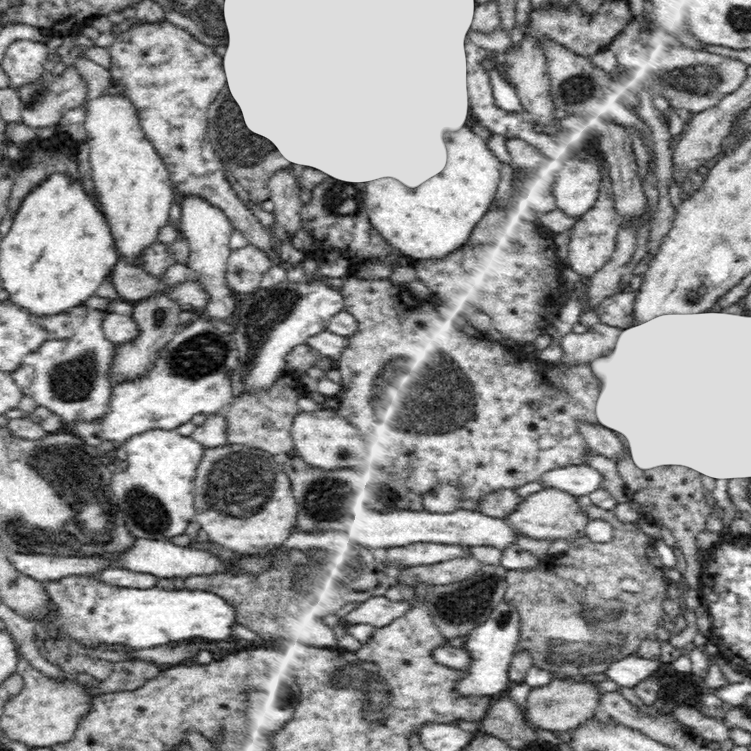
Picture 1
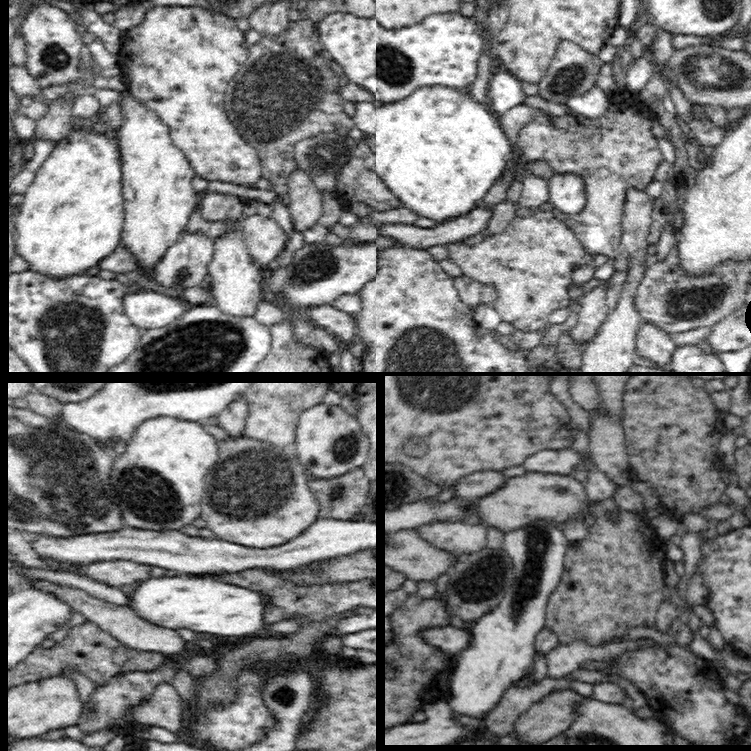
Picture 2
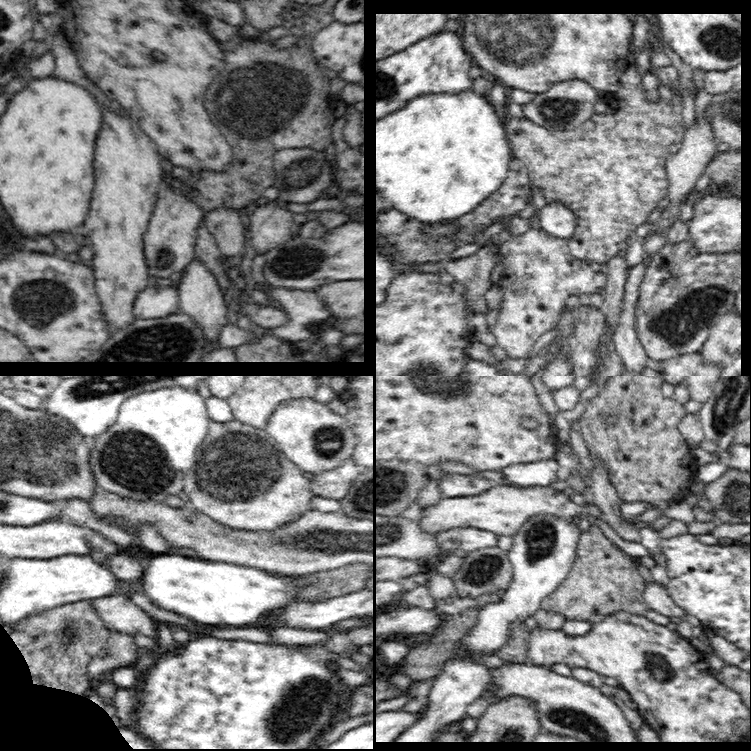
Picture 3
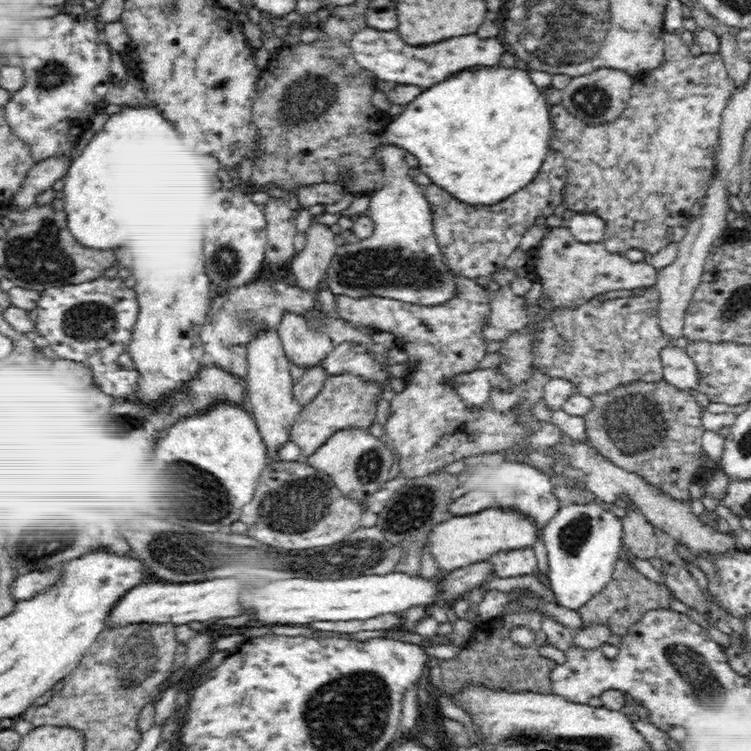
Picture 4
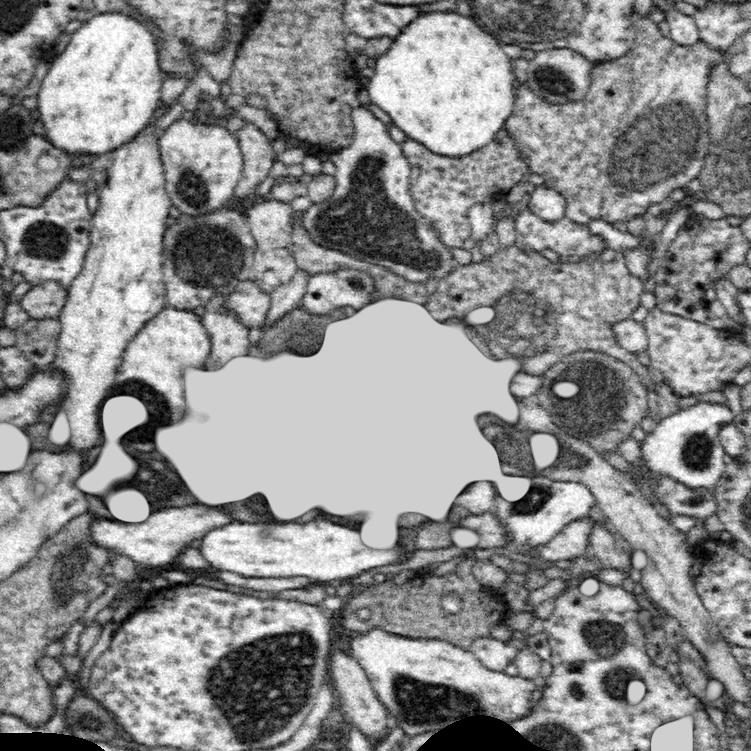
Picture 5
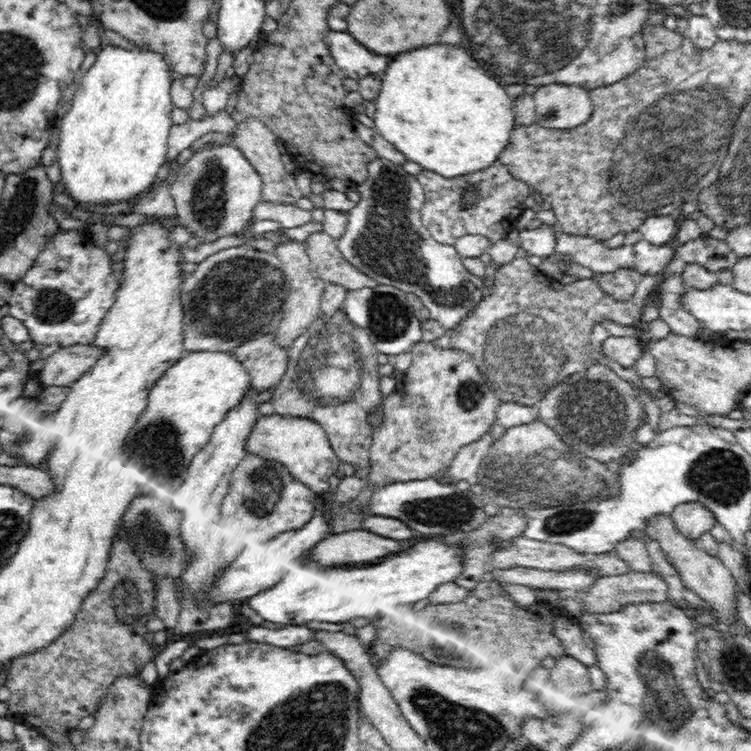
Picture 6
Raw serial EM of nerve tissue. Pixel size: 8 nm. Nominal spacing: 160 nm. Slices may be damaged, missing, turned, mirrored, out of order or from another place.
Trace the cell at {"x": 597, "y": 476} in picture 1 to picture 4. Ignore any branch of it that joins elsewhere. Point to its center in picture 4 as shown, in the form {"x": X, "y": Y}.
{"x": 518, "y": 487}

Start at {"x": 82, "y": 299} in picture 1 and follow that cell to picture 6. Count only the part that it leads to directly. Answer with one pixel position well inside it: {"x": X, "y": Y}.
{"x": 116, "y": 138}

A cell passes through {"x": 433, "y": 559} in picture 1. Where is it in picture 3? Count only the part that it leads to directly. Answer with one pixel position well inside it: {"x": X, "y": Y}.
{"x": 469, "y": 539}

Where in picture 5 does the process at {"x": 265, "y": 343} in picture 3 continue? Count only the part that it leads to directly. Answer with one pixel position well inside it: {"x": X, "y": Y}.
{"x": 304, "y": 343}

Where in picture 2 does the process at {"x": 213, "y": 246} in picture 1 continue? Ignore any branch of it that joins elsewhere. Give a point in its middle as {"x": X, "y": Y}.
{"x": 237, "y": 289}

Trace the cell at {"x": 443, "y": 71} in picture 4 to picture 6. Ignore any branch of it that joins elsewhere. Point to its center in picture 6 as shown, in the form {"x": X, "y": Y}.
{"x": 355, "y": 61}

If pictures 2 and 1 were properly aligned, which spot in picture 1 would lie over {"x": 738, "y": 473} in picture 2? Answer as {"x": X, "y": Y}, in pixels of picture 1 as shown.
{"x": 724, "y": 490}

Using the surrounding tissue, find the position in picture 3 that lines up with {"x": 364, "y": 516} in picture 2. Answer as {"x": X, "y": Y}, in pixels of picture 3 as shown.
{"x": 355, "y": 501}

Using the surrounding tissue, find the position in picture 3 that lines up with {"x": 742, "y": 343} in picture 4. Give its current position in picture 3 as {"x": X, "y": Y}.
{"x": 703, "y": 351}

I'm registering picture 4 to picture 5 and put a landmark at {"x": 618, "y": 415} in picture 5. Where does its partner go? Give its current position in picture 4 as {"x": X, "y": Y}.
{"x": 664, "y": 436}

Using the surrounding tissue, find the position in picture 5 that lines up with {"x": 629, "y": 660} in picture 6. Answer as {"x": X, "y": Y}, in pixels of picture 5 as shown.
{"x": 585, "y": 637}

